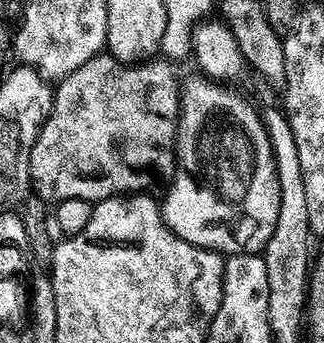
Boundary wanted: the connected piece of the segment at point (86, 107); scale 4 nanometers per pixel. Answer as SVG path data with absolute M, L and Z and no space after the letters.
M100 52L85 64L81 64L81 68L62 76L60 86L56 85L53 90L51 115L43 121L43 127L39 130L38 136L35 137L35 143L29 148L29 154L31 154L31 165L29 165L31 183L35 192L47 204L56 204L65 200L85 200L94 204L96 202L104 202L106 198L131 196L136 192L146 191L148 189L146 186L154 178L174 179L177 173L177 130L171 126L171 123L179 124L181 81L179 82L178 76L175 75L174 68L176 67L170 61L155 61L159 60L143 60L138 64L128 64L117 61L112 54Z

